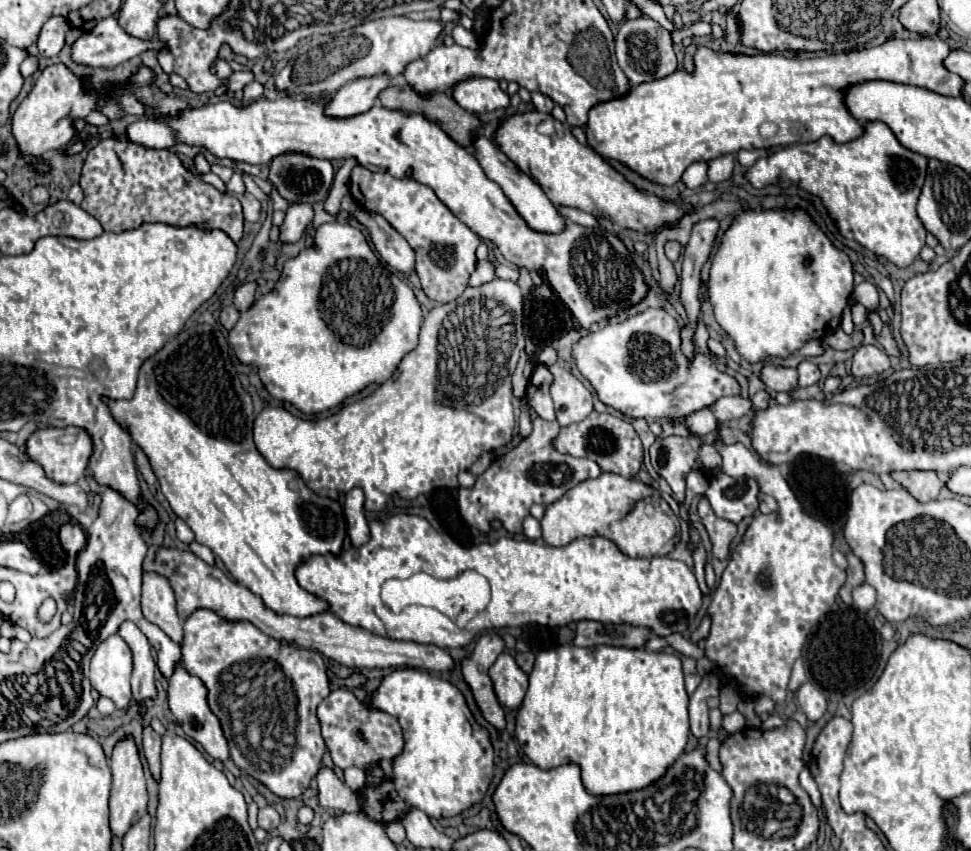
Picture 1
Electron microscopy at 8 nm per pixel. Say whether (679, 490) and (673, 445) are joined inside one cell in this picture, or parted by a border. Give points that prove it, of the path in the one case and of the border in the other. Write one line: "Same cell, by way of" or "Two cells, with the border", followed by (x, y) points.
Same cell, by way of (677, 468)

